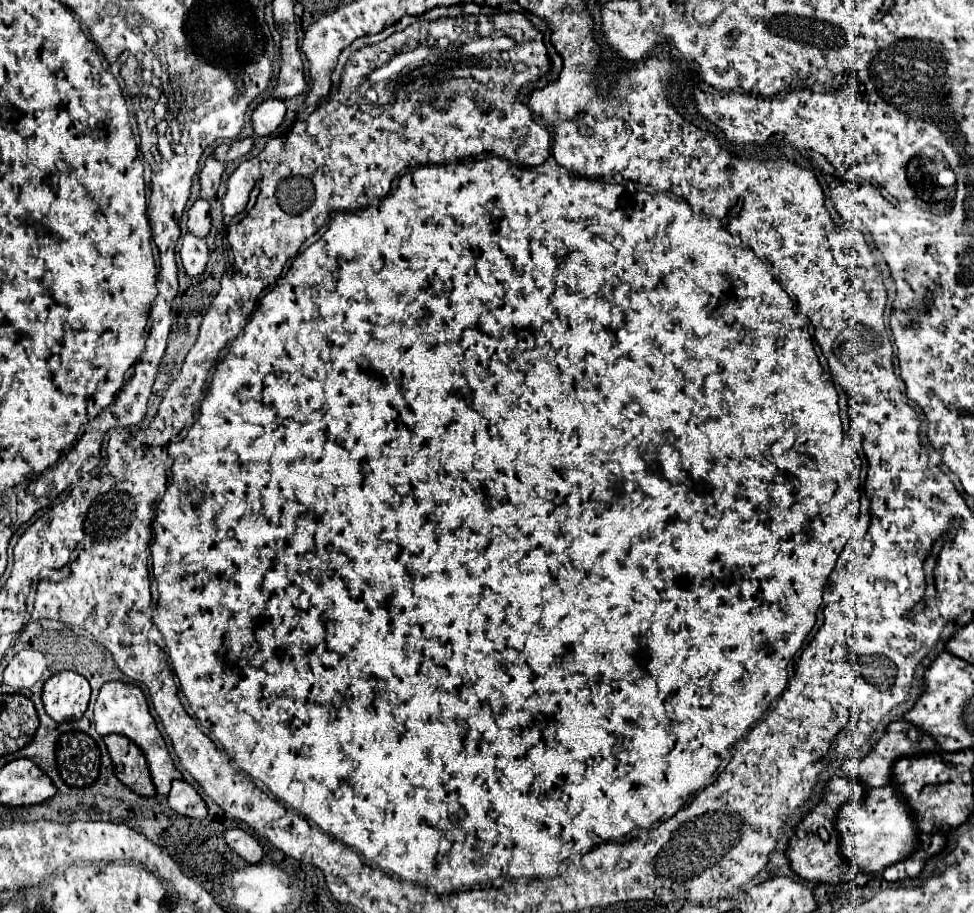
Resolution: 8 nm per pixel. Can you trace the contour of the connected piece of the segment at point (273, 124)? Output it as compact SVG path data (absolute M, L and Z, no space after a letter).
M265 100L251 114L251 126L255 136L269 136L277 130L285 116L285 104L281 100Z

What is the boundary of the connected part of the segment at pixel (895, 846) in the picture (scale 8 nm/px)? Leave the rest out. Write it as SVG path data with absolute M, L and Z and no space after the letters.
M893 786L869 788L865 798L843 804L835 816L835 828L839 832L841 856L867 874L883 872L887 866L907 858L917 846L915 818Z

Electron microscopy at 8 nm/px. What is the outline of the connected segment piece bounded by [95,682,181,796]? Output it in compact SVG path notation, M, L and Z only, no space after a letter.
M107 682L99 690L99 696L95 702L95 730L101 736L107 736L107 734L127 736L129 740L133 740L143 750L147 764L149 764L149 770L151 770L153 784L155 784L159 796L167 796L171 790L171 782L175 778L181 778L181 772L175 768L175 764L169 756L169 750L165 746L165 740L163 740L161 732L157 730L153 716L149 714L147 698L143 696L139 686L125 684L125 682Z

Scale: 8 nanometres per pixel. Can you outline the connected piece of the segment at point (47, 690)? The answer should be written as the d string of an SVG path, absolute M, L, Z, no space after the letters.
M57 672L43 686L43 706L45 712L61 722L77 720L85 714L89 704L89 682L75 672Z

